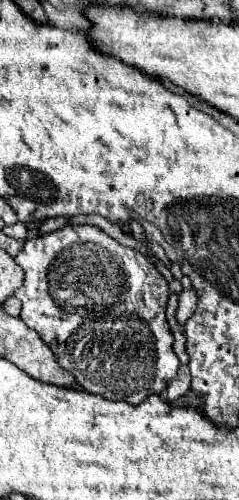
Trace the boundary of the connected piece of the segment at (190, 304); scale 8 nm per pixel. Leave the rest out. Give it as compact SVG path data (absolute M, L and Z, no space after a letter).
M192 288L182 290L180 296L178 296L178 310L176 310L176 320L182 326L182 330L184 330L186 320L194 314L194 310L196 310L196 294L194 294L194 290Z

